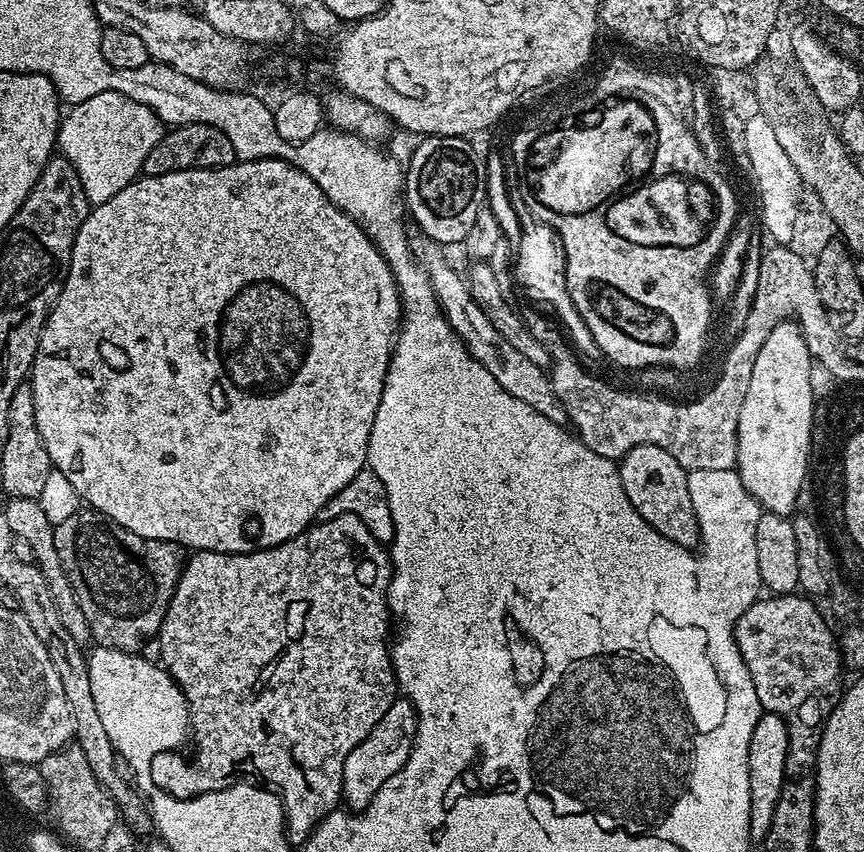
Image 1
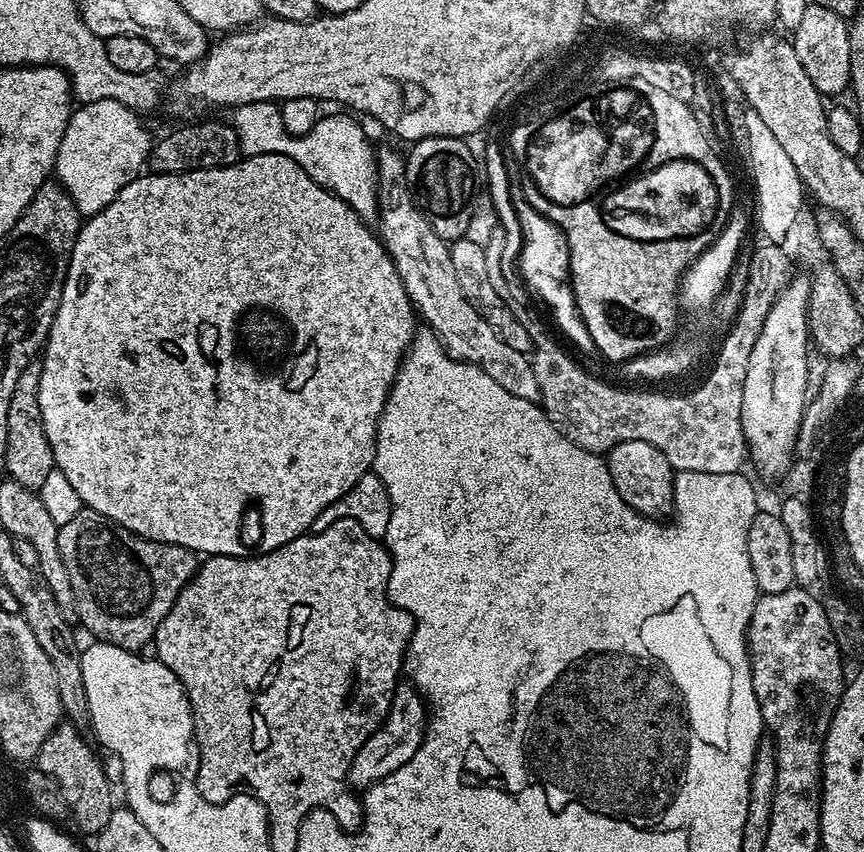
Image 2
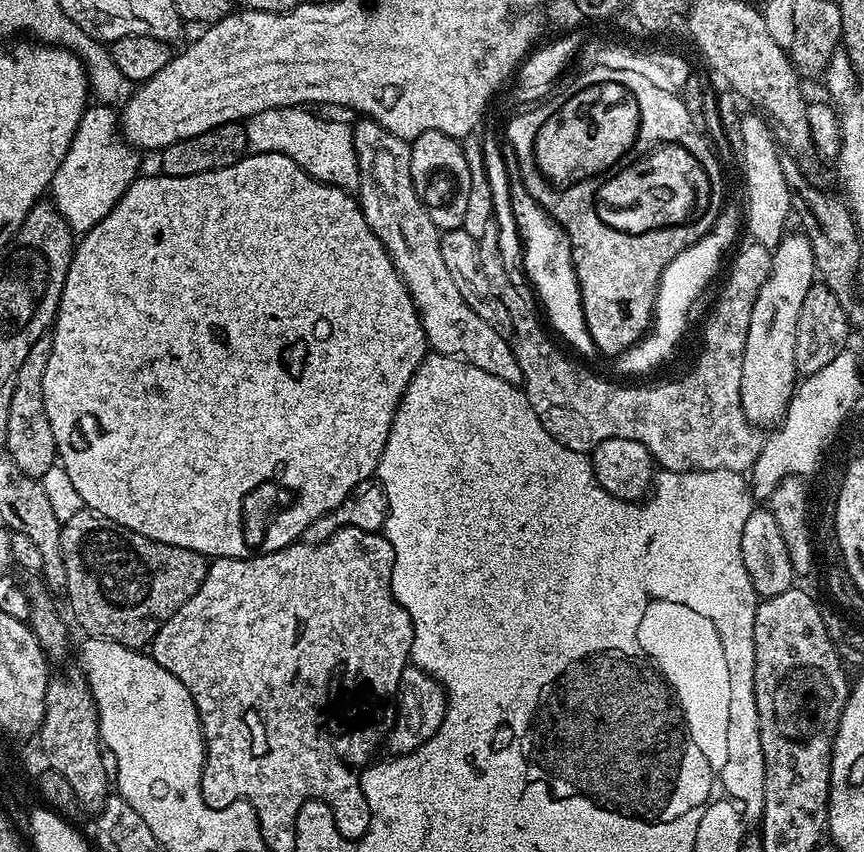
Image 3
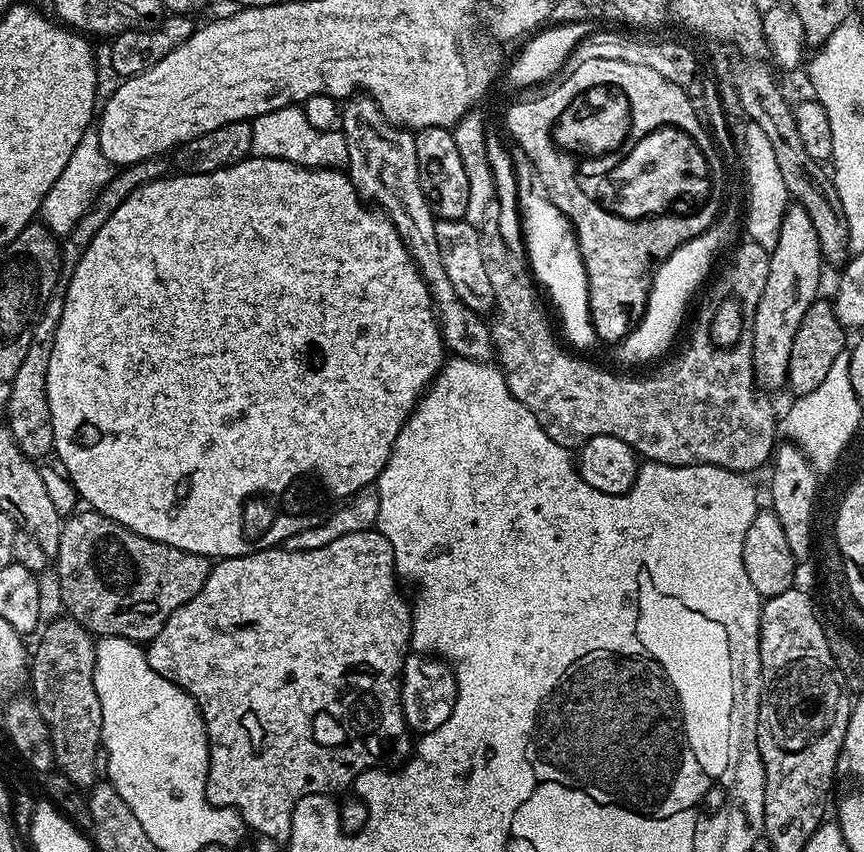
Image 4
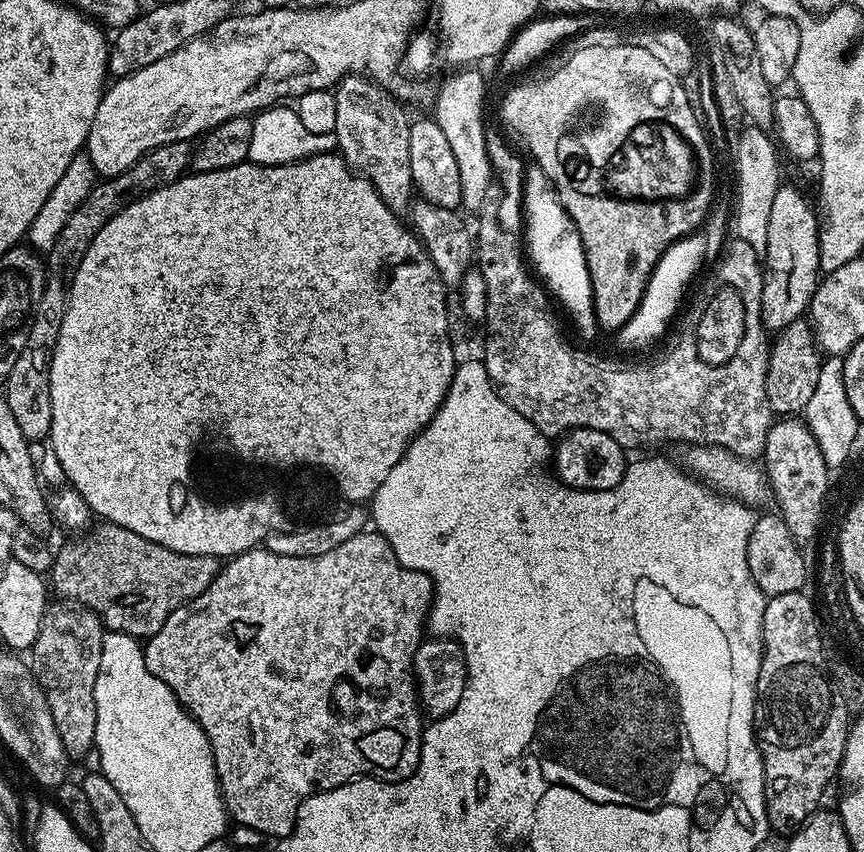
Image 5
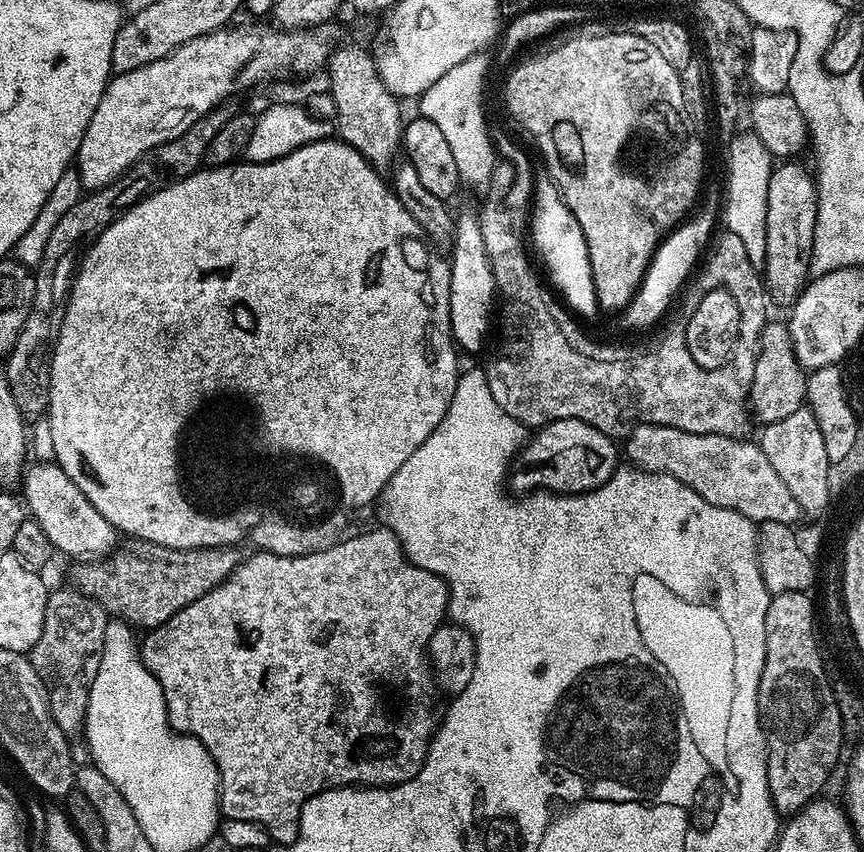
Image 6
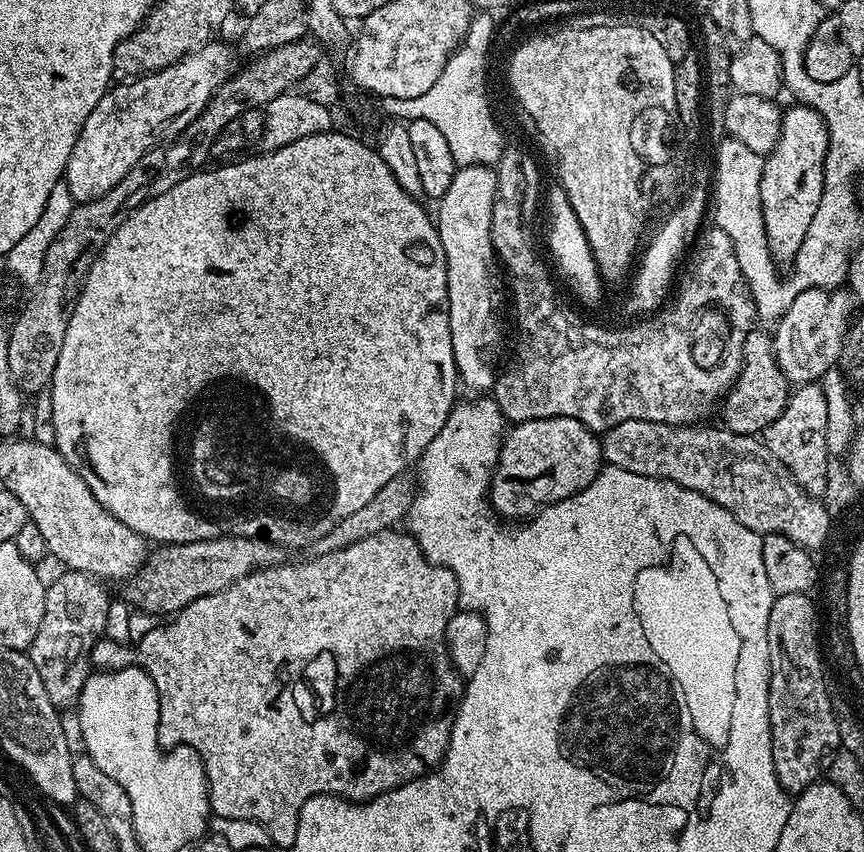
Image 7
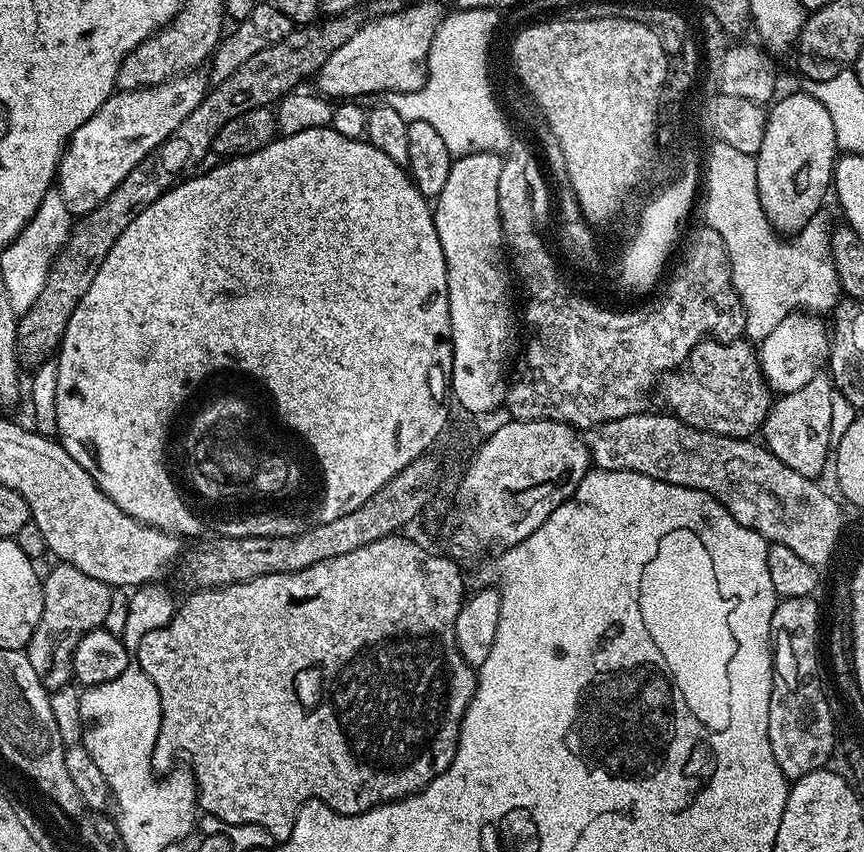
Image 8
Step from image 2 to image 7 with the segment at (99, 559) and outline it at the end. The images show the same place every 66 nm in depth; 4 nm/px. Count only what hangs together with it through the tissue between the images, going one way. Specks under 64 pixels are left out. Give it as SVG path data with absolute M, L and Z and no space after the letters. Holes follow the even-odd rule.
M215 536L212 540L199 540L198 542L186 542L185 544L166 544L156 549L144 561L144 565L128 577L123 585L123 599L127 601L133 609L141 612L160 614L175 614L190 606L198 598L206 598L215 592L226 590L234 582L246 578L251 572L257 572L263 568L273 568L285 563L286 549L278 546L274 542L266 542L262 538L246 538L245 536Z

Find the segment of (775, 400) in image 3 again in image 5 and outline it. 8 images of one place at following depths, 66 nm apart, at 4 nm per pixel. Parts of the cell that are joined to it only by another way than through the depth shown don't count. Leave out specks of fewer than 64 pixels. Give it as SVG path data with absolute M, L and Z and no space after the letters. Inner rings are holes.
M788 182L776 191L774 206L770 206L768 245L762 254L761 318L768 330L783 330L801 319L811 309L820 272L820 224L812 204Z

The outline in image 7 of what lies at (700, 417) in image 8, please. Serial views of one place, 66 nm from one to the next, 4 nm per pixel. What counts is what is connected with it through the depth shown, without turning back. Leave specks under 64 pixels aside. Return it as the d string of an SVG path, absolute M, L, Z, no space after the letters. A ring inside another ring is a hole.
M758 330L750 331L745 338L740 371L722 401L723 427L747 436L763 433L770 426L770 422L774 422L774 418L778 418L778 414L786 410L789 395L788 379L782 374L776 354L772 350L772 336Z

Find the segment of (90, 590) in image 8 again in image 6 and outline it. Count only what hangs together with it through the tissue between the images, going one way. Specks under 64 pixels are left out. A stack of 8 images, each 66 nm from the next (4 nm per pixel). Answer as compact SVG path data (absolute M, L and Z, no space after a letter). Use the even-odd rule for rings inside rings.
M75 586L49 591L42 634L34 642L30 659L38 678L42 678L48 709L65 736L72 738L83 729L90 686L98 674L106 626L110 616L94 598Z

